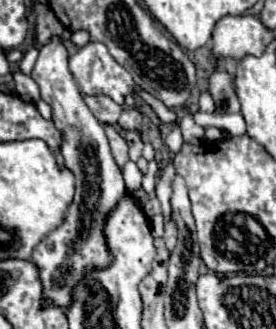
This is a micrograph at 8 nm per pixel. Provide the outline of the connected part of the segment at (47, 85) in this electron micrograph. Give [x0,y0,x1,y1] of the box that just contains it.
[32,38,126,308]

